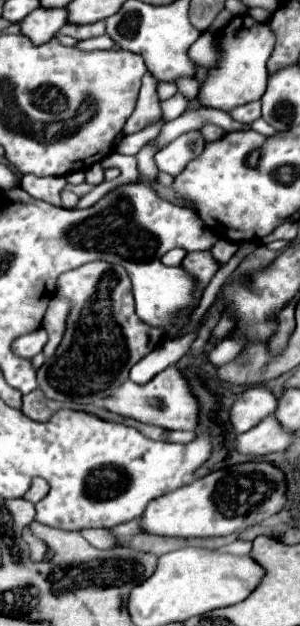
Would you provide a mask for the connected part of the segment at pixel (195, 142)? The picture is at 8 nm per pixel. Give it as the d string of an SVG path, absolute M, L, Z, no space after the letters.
M189 131L177 137L155 155L159 171L165 171L173 177L179 175L187 167L187 163L193 161L193 157L199 157L199 153L203 153L205 143L207 143L205 137L199 135L197 131Z

